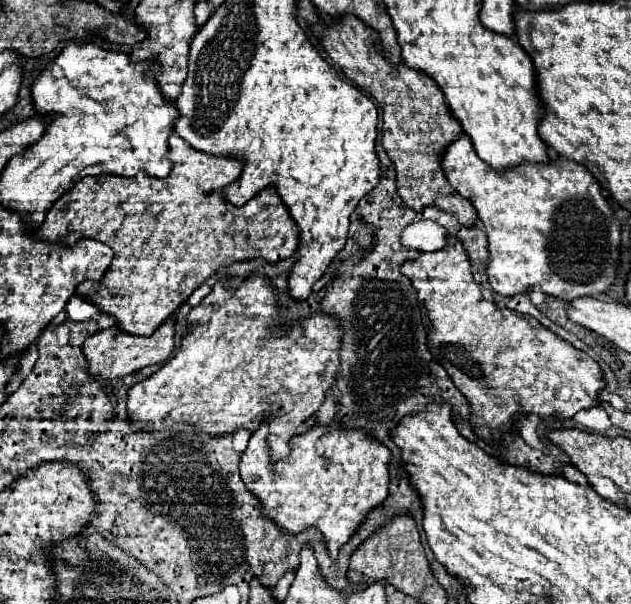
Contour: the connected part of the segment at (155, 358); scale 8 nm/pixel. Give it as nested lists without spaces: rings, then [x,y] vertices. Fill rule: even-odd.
[[[167,320],[165,324],[161,324],[161,328],[157,328],[155,334],[147,336],[147,338],[121,332],[117,326],[101,330],[83,344],[83,356],[89,362],[87,370],[91,372],[91,376],[95,376],[95,380],[111,380],[111,378],[121,378],[121,376],[133,374],[151,364],[161,364],[169,358],[169,354],[173,350],[173,334],[175,334],[173,320]]]

